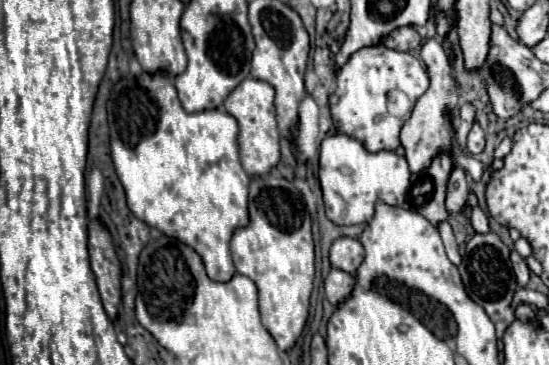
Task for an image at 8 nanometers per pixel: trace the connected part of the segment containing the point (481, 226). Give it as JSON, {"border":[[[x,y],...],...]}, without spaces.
{"border":[[[475,206],[473,212],[471,212],[471,226],[473,226],[473,230],[475,230],[477,234],[487,234],[487,232],[489,232],[487,214],[485,214],[479,206]]]}

